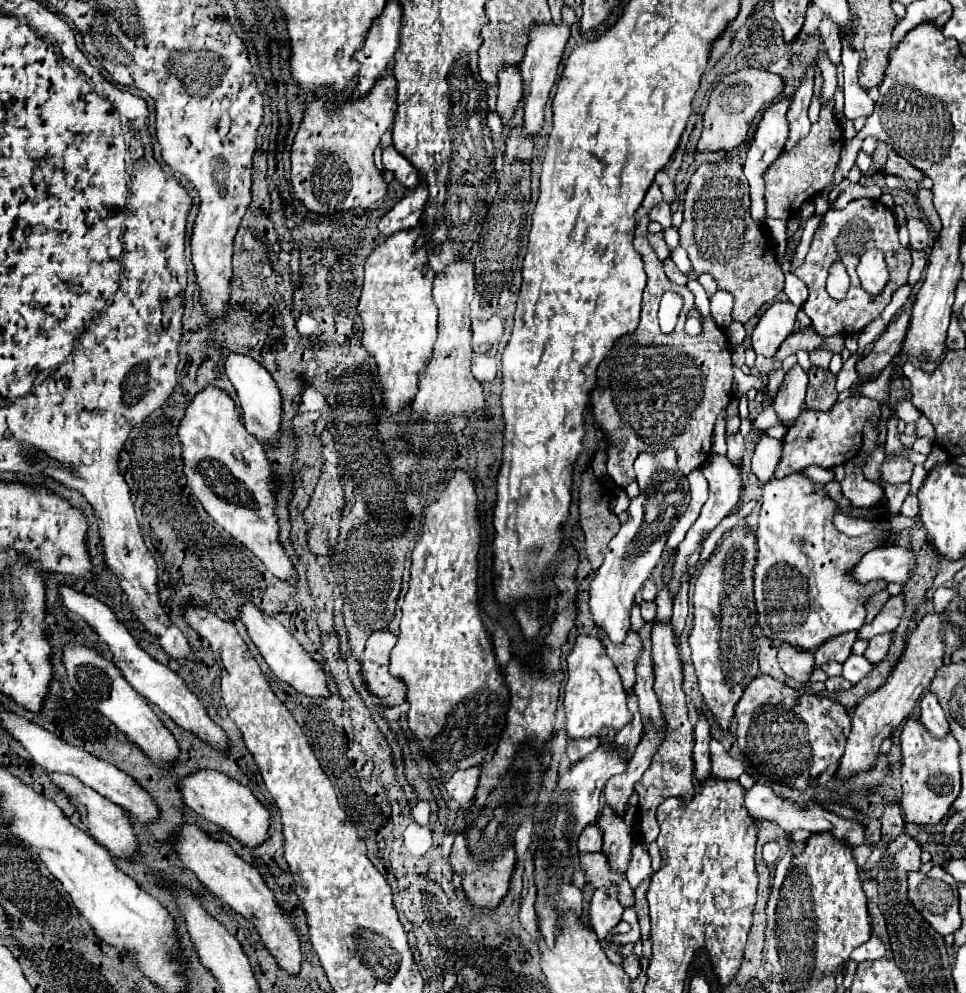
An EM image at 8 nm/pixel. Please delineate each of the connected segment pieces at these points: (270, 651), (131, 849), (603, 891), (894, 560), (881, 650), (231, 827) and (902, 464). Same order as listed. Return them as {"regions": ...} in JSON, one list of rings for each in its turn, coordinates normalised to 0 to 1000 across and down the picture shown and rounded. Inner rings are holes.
{"regions":[[[[256,605],[247,611],[247,623],[252,625],[260,646],[264,648],[264,652],[268,654],[268,658],[272,660],[274,668],[278,670],[278,674],[295,688],[299,688],[301,692],[305,692],[310,698],[318,700],[318,702],[339,702],[339,692],[336,692],[336,678],[334,678],[334,670],[324,666],[322,660],[305,646],[305,641],[281,619],[276,619],[274,615],[270,615],[262,605]]],[[[49,778],[49,780],[69,801],[69,805],[78,811],[78,815],[82,817],[82,823],[84,823],[86,831],[92,835],[94,843],[98,847],[102,847],[102,851],[111,853],[121,863],[136,863],[136,861],[142,859],[142,845],[138,841],[134,823],[129,821],[129,817],[123,811],[115,809],[113,805],[109,805],[107,801],[102,801],[94,793],[82,789],[82,784],[73,782],[73,780],[61,780],[61,778]]],[[[635,891],[616,895],[614,899],[614,905],[610,911],[610,932],[618,940],[620,950],[626,950],[626,944],[643,927],[645,911],[641,909],[639,901],[641,901],[641,895]]],[[[918,549],[906,551],[895,557],[885,571],[879,573],[879,579],[889,587],[900,587],[906,583],[935,587],[941,583],[941,573],[945,569],[945,559],[941,553]]],[[[916,637],[916,639],[908,639],[900,646],[900,652],[895,656],[895,664],[900,668],[910,668],[916,660],[918,660],[918,654],[920,654],[920,648],[922,648],[922,637]]],[[[204,774],[202,778],[185,784],[183,793],[196,815],[200,815],[202,819],[210,821],[214,827],[233,835],[252,851],[264,853],[276,845],[276,835],[278,835],[276,815],[262,803],[258,793],[237,784],[233,778],[227,778],[220,774]]],[[[929,460],[929,462],[916,462],[912,470],[912,480],[918,486],[935,486],[943,482],[945,466],[939,460]]]]}

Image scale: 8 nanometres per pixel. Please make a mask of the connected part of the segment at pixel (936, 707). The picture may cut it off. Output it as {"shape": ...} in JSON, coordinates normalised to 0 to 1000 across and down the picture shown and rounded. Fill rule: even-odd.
{"shape":[[[958,698],[955,704],[953,704],[953,728],[966,738],[966,740],[978,740],[982,736],[982,728],[978,724],[978,718],[974,714],[974,710],[970,708],[970,702],[968,698]]]}

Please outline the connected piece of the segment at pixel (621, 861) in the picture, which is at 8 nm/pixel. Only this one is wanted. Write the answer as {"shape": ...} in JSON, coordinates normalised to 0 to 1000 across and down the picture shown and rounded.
{"shape":[[[624,811],[622,823],[618,827],[618,833],[624,837],[624,855],[622,859],[628,861],[630,873],[637,879],[647,879],[651,867],[653,867],[653,835],[647,831],[645,825],[639,821],[633,821],[633,813]]]}

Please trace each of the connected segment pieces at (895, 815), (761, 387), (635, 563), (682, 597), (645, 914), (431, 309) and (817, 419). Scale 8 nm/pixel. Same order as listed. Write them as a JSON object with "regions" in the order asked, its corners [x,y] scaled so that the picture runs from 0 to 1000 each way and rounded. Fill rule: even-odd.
{"regions":[[[[920,809],[916,813],[914,819],[914,841],[912,841],[912,851],[916,853],[920,847],[924,847],[927,843],[931,843],[935,839],[935,823],[933,823],[933,815],[927,809]],[[920,845],[920,847],[918,847]]],[[[759,370],[760,383],[759,383],[759,396],[764,398],[769,398],[769,396],[774,395],[777,390],[782,390],[784,394],[793,396],[794,389],[790,386],[788,380],[781,379],[778,377],[771,378],[765,370]]],[[[690,452],[686,456],[680,458],[672,458],[672,456],[664,456],[657,462],[657,478],[659,478],[659,486],[661,486],[661,501],[653,505],[651,509],[651,525],[647,529],[643,529],[641,537],[630,545],[630,555],[626,559],[624,569],[616,575],[612,587],[610,587],[610,613],[612,613],[612,621],[618,633],[622,633],[622,641],[628,641],[633,648],[641,650],[645,648],[645,644],[649,641],[651,635],[651,619],[653,619],[653,611],[655,611],[655,601],[657,597],[666,591],[666,587],[674,581],[676,571],[682,567],[682,561],[688,553],[690,541],[697,535],[697,531],[703,527],[703,523],[709,519],[713,507],[715,507],[715,498],[713,498],[713,486],[711,480],[705,478],[705,474],[701,472],[699,466],[699,454]]],[[[707,583],[707,591],[701,599],[701,605],[697,607],[697,621],[695,621],[695,631],[699,635],[699,641],[705,639],[707,631],[709,631],[709,623],[711,623],[711,591],[713,591],[715,583]]],[[[672,885],[666,887],[666,889],[657,895],[657,917],[659,917],[659,923],[661,923],[664,948],[666,948],[666,950],[670,950],[670,946],[672,946],[672,913],[670,913],[670,905],[668,905],[670,893],[672,893]]],[[[438,229],[413,233],[399,241],[378,263],[378,283],[370,315],[376,323],[376,351],[388,362],[390,380],[396,390],[394,412],[413,416],[432,398],[434,378],[442,372],[452,341],[452,309],[448,307],[448,275],[438,275],[442,267],[440,251],[430,251]]],[[[877,400],[873,406],[864,406],[858,414],[842,414],[835,412],[831,414],[823,426],[817,430],[815,438],[811,440],[811,460],[808,466],[802,472],[802,480],[815,480],[817,476],[825,476],[835,468],[848,468],[852,472],[860,472],[864,468],[875,466],[875,459],[878,463],[882,457],[889,456],[891,448],[891,434],[895,422],[910,422],[910,406],[900,400]],[[874,444],[874,447],[864,446]],[[880,444],[885,444],[885,448],[878,448]]]]}

